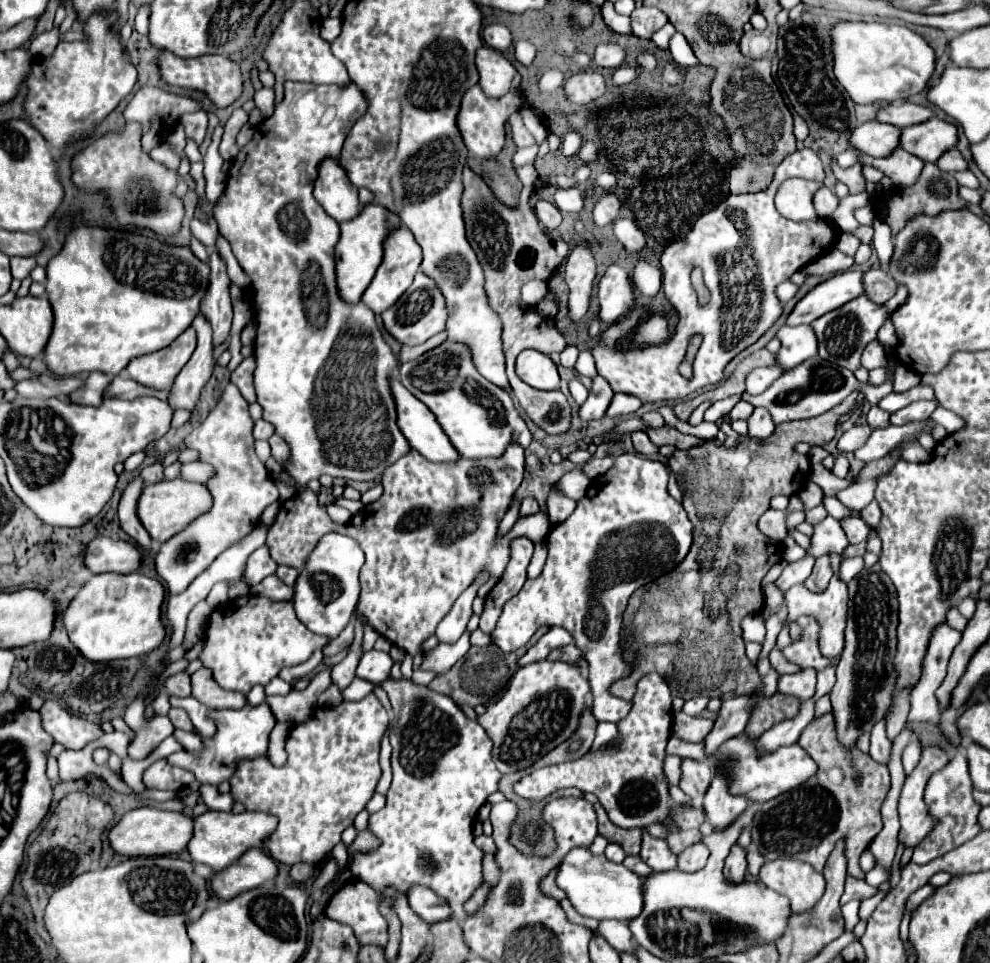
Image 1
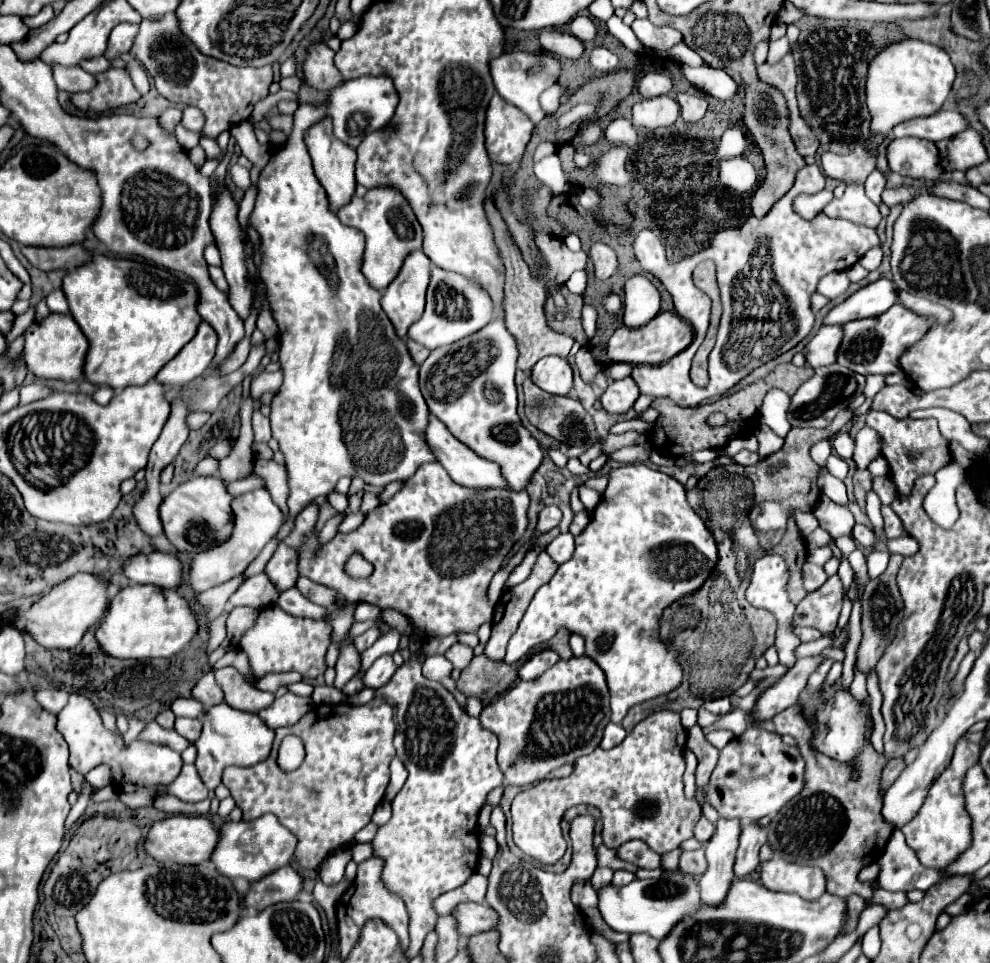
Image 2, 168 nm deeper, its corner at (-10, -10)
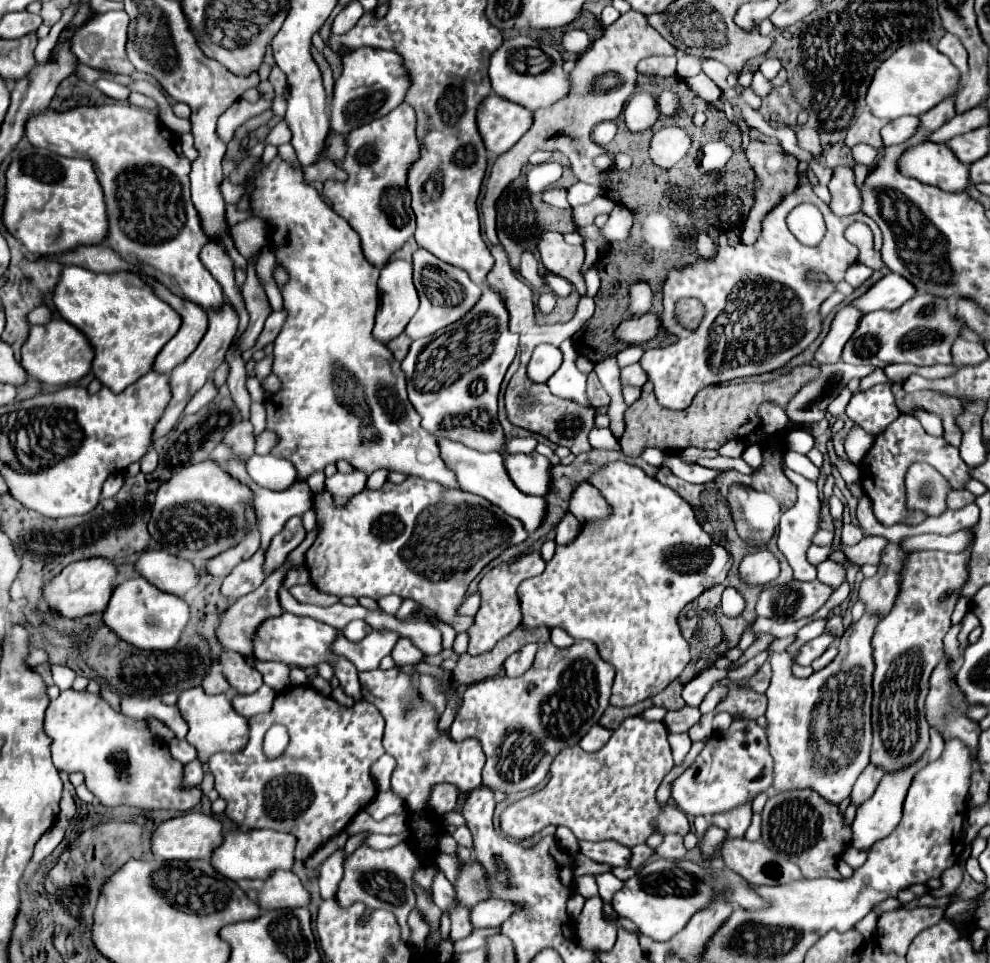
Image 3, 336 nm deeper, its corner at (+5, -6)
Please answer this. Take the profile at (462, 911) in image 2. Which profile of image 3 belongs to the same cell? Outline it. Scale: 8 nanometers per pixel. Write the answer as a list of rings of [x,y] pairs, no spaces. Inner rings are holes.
[[[489,898],[471,908],[471,922],[475,928],[497,928],[513,912],[517,912],[517,904],[509,904],[509,900]]]

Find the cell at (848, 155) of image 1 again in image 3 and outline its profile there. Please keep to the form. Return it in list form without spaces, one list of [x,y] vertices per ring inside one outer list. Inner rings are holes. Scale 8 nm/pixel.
[[[909,42],[885,60],[869,86],[867,106],[877,118],[897,120],[901,116],[921,116],[935,108],[941,100],[955,96],[961,88],[961,78],[951,60],[933,48],[929,42]]]

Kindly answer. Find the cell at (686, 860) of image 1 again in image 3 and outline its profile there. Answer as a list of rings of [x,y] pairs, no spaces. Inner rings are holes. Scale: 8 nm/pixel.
[[[661,834],[661,836],[663,836],[663,842],[655,848],[655,854],[669,860],[685,858],[687,850],[683,846],[683,836],[677,836],[677,834]]]

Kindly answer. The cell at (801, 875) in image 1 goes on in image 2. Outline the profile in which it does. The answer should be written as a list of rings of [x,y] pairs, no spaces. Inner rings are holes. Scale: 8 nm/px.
[[[784,860],[766,862],[760,880],[772,892],[798,892],[804,900],[818,900],[826,892],[826,878],[820,868]]]

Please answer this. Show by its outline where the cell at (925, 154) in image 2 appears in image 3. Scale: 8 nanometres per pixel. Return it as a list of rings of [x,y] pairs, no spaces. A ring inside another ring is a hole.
[[[925,142],[909,148],[899,158],[899,168],[905,176],[947,192],[965,192],[971,184],[967,166],[961,164],[945,144]]]

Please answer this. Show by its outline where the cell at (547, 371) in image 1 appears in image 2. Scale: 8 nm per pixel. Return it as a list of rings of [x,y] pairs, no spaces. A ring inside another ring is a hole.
[[[548,356],[532,368],[532,382],[548,394],[568,396],[572,390],[572,368],[566,358]]]

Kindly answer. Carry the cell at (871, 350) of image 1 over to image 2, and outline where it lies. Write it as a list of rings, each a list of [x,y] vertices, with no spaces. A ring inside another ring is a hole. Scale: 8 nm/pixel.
[[[880,374],[866,376],[866,388],[864,388],[866,398],[874,398],[874,396],[876,396],[876,392],[880,392],[880,388],[884,388],[884,386],[886,386],[884,376],[880,376]]]

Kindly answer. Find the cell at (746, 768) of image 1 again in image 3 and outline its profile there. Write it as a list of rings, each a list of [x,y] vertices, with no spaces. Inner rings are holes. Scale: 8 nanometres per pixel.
[[[735,720],[727,730],[713,732],[695,762],[671,782],[671,800],[685,814],[713,816],[753,800],[763,790],[769,792],[771,780],[773,758],[769,754],[765,730],[755,720]]]

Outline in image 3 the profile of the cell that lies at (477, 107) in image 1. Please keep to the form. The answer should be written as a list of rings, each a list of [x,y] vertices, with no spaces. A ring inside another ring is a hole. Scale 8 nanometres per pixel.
[[[491,94],[479,106],[477,124],[485,148],[499,156],[513,148],[531,128],[533,112],[497,94]]]

